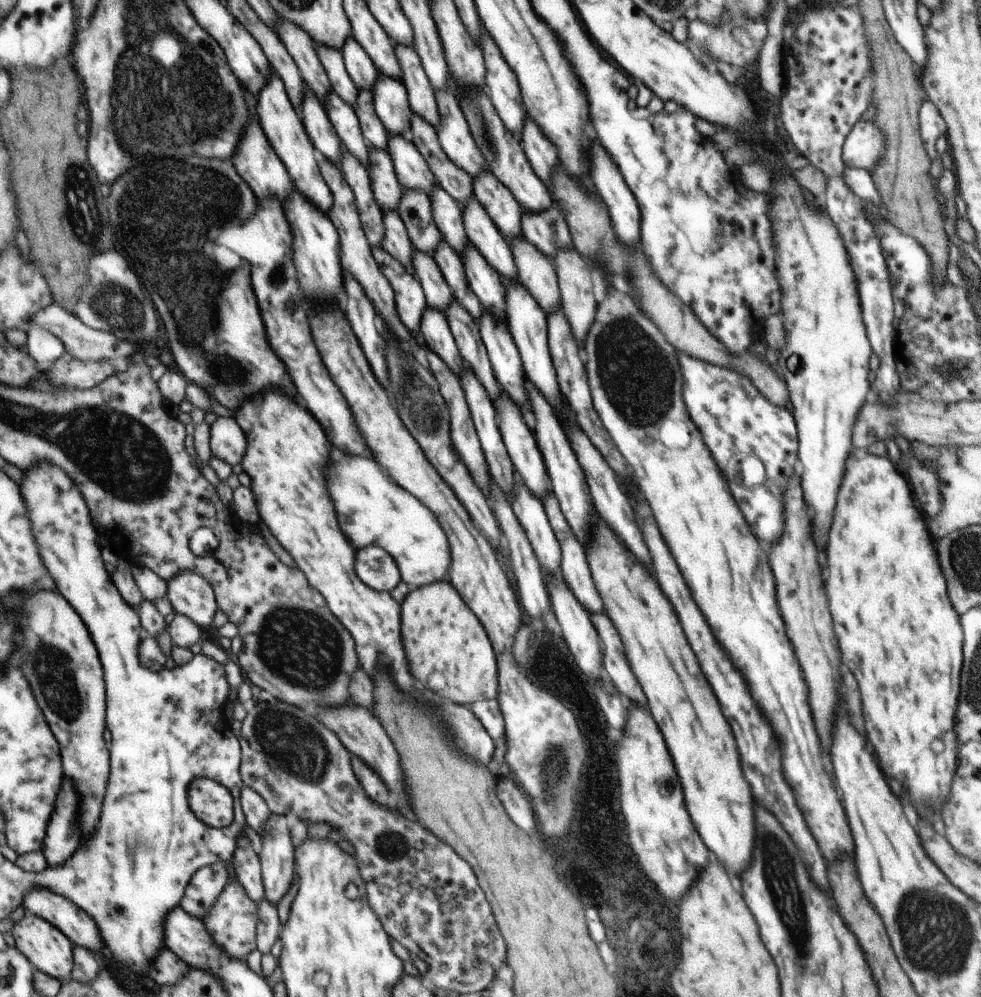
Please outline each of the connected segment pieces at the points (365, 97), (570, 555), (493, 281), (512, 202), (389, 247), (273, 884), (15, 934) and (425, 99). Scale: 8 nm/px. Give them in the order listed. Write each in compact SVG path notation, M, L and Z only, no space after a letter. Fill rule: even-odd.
M359 89L354 109L359 117L360 131L365 142L369 146L385 151L388 143L388 132L375 114L371 90Z
M549 490L542 498L542 505L549 518L550 527L561 545L561 578L571 589L579 604L591 613L601 613L602 600L597 594L592 576L586 561L585 548L576 539L574 532L569 528L555 495Z
M467 243L460 256L467 282L471 290L478 296L483 309L487 309L496 321L505 322L504 318L504 286L499 273L481 253Z
M489 170L477 173L472 179L472 196L486 209L499 232L507 241L521 237L520 216L523 210L511 191Z
M395 209L383 211L382 221L384 231L380 246L387 254L398 260L408 273L414 276L414 270L410 263L413 248L398 211Z
M273 814L266 824L266 832L261 835L262 875L266 888L266 898L271 904L279 902L289 892L296 872L296 848L291 840L285 815Z
M33 913L24 916L14 924L10 939L14 946L32 962L35 968L62 981L72 976L75 968L75 959L73 959L74 944L62 929L57 928L50 921Z
M394 45L394 55L400 68L400 81L406 90L410 109L417 116L421 116L436 130L438 112L434 99L434 91L428 76L421 66L412 45Z

